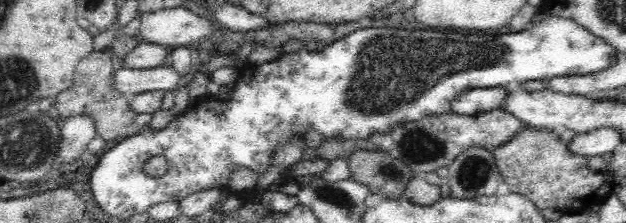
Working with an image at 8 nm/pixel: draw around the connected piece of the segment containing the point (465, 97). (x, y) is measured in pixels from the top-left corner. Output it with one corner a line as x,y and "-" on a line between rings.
502,86
463,90
454,95
450,110
456,114
470,116
500,109
505,101
506,91
508,90

